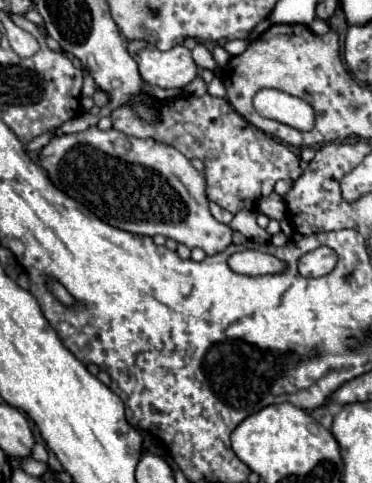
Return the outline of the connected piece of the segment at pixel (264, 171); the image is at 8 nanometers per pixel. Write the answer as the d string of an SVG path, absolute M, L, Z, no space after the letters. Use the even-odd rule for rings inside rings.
M178 96L170 102L156 104L158 118L156 122L146 122L140 118L130 104L118 106L112 110L114 128L138 136L138 138L156 138L158 142L172 144L186 158L200 158L204 162L206 176L206 194L212 202L224 210L236 214L244 208L254 210L262 196L268 196L274 190L274 184L282 178L298 178L302 174L298 166L298 156L290 152L282 142L266 136L252 124L248 124L224 98L206 96ZM256 142L256 156L252 144Z

